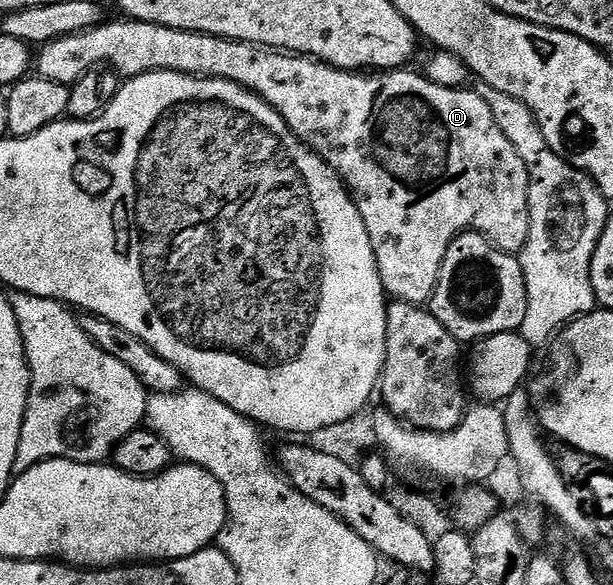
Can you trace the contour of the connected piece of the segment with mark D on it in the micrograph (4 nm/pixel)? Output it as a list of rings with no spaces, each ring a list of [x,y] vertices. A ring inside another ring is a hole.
[[[127,18],[119,19],[109,19],[107,22],[99,24],[97,28],[63,36],[43,45],[34,56],[34,68],[39,79],[71,86],[76,84],[78,78],[82,78],[82,74],[86,74],[91,68],[107,66],[113,72],[119,72],[124,78],[141,76],[147,72],[181,72],[187,76],[212,76],[215,80],[229,80],[244,88],[249,88],[251,92],[263,98],[288,123],[289,130],[307,148],[317,152],[338,173],[340,180],[348,189],[348,193],[352,195],[352,201],[358,206],[358,214],[362,214],[362,222],[366,222],[366,234],[370,234],[370,246],[374,246],[374,258],[378,262],[378,274],[382,278],[382,286],[393,301],[401,304],[427,305],[434,294],[434,286],[438,282],[440,267],[446,258],[446,250],[450,246],[450,242],[454,242],[454,238],[464,232],[480,232],[495,248],[501,248],[504,252],[519,254],[526,246],[530,234],[530,182],[532,179],[528,176],[526,162],[522,162],[518,150],[514,150],[514,146],[510,146],[510,138],[506,138],[506,134],[502,134],[498,122],[494,122],[494,114],[490,114],[490,106],[486,106],[486,102],[482,102],[482,98],[475,90],[469,90],[467,87],[438,86],[434,82],[430,82],[427,76],[419,71],[416,73],[408,72],[412,70],[384,70],[379,74],[357,74],[346,72],[343,68],[332,68],[329,64],[322,64],[319,60],[313,60],[306,56],[278,52],[275,48],[261,48],[258,44],[244,44],[241,40],[227,40],[201,32],[187,32],[181,28],[167,28]]]

